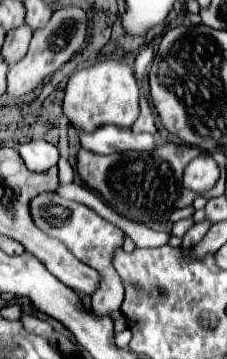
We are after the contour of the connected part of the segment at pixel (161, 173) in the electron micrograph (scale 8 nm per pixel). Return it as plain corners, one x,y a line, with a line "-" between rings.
162,143
152,151
124,151
98,155
88,149
78,151
78,173
88,187
96,189
112,207
134,221
144,223
168,223
172,211
192,205
200,193
194,193
182,185
184,167
202,151
196,145

